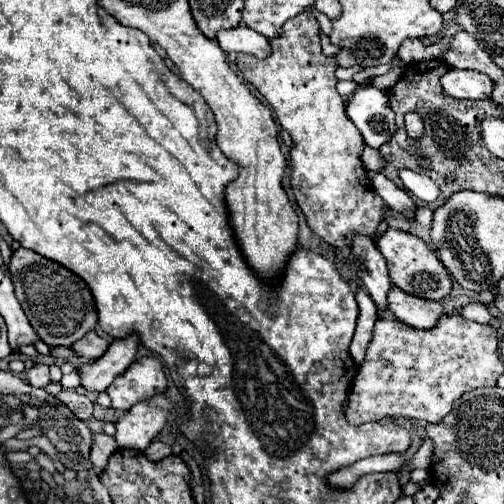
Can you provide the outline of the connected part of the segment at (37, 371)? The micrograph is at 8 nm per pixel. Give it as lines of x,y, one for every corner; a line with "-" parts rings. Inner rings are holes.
36,364
34,368
28,370
28,382
36,388
44,388
50,382
50,374
48,374
48,366
44,364

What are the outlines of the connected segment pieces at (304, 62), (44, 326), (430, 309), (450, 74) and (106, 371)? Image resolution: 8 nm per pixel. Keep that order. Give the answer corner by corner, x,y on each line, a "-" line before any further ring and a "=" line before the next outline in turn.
300,14
284,24
284,34
272,40
272,54
266,60
258,60
254,56
238,56
238,70
244,80
250,82
270,104
276,114
276,120
284,130
290,132
294,148
290,152
290,186
296,198
296,204
302,208
308,226
314,234
324,238
334,248
350,246
356,234
370,236
376,232
376,226
386,218
386,204
374,192
372,182
366,176
366,168
362,164
364,138
350,122
344,112
344,100
336,90
336,62
322,56
320,50
320,24
312,14
=
18,248
12,254
10,276
16,288
16,298
20,300
34,332
48,346
72,346
76,340
84,338
86,332
96,328
96,304
86,282
64,266
36,254
34,250
=
400,288
390,290
390,312
404,324
418,328
418,330
430,330
438,324
440,316
444,316
444,308
440,302
430,302
424,298
410,296
402,292
=
448,70
442,78
444,94
452,98
490,98
492,96
492,80
486,74
478,74
474,70
=
128,336
126,340
114,340
102,358
78,368
80,386
88,392
104,392
114,382
114,378
120,376
134,362
136,350
136,336

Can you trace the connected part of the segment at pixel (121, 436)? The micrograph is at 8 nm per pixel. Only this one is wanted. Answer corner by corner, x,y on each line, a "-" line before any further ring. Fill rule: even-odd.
160,394
144,404
134,404
132,410
116,420
116,442
120,448
134,448
144,452
154,436
164,428
170,398

